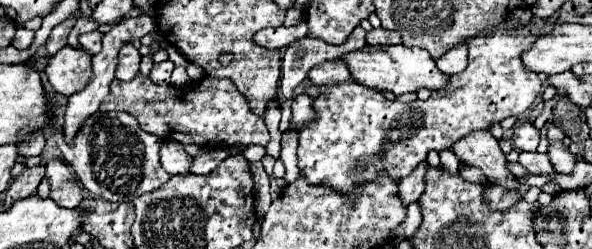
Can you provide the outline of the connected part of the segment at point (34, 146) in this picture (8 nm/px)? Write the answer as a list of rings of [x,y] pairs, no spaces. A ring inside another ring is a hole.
[[[36,132],[30,142],[20,142],[20,154],[22,156],[38,156],[44,148],[44,142],[46,142],[44,132]]]

